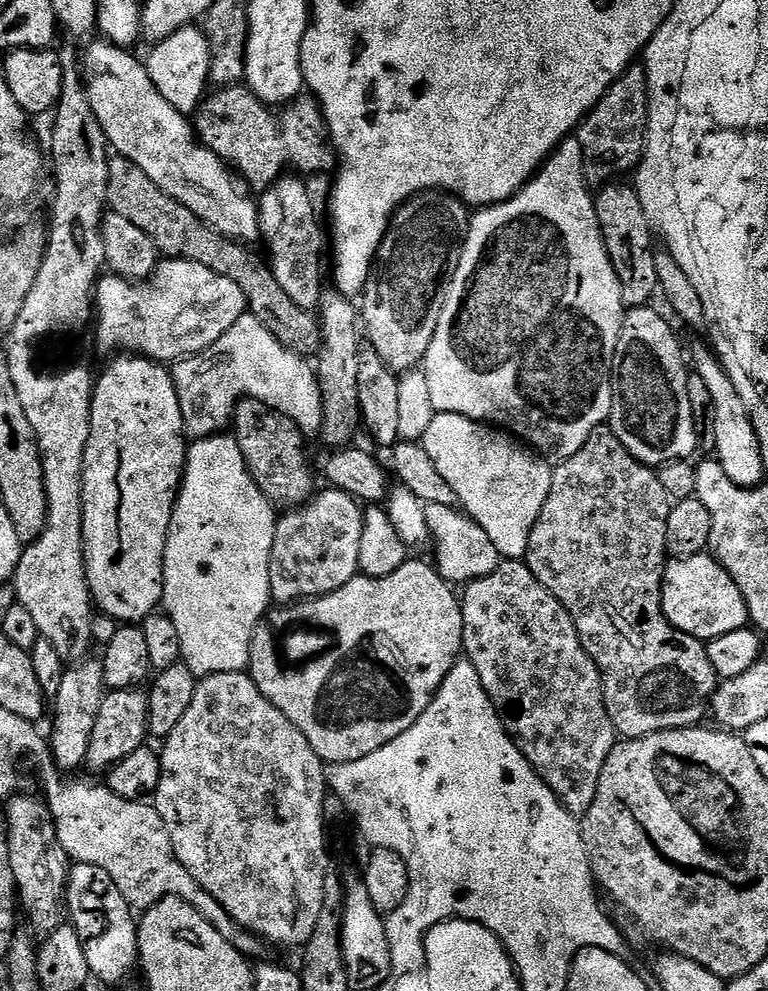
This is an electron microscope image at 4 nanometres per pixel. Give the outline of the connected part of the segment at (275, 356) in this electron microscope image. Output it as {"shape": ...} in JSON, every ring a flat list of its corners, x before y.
{"shape":[[251,314,238,318,214,346,175,361,170,371,182,406,184,431,193,441,223,433,236,415,237,404,245,398,286,414,305,437,315,437,322,426,323,398,317,369,305,357,282,346]]}

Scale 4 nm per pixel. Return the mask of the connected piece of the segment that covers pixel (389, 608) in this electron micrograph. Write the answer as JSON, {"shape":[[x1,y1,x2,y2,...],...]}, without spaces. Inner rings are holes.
{"shape":[[408,558,393,573,386,574,384,577,358,574,350,582,346,582,346,586,334,590,329,596,317,596,315,600,302,600,295,604,273,607,258,622,254,630,247,671,258,686,258,690,262,690,264,697,274,702,274,706,281,708,294,722,294,726,302,730,306,742,310,742,314,754,318,754,318,758,324,761,325,765,358,762,358,758,366,758,366,754,374,754,374,750,386,746,386,742,394,742,394,738,406,734,406,730,410,730,410,726,414,726,418,718,422,718,422,714,430,706,442,682,461,659,464,651,462,610,457,593,455,596,452,592,455,592,453,585,442,579,431,563,423,564,422,561,414,558],[380,688,384,692,392,692,392,704,376,704,373,708,368,708,368,700,379,698]]}

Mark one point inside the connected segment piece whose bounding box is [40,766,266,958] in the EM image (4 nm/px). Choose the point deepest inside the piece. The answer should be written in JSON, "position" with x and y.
{"position":[127,838]}

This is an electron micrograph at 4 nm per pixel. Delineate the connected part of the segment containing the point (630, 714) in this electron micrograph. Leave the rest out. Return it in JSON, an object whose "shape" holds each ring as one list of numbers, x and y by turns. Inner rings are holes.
{"shape":[[601,426,595,428,586,438,586,446,574,454,574,458,566,458,559,461,553,467,552,481,550,482,550,494,546,498,546,506,542,506,542,514,538,514,538,522,534,522,534,530,530,530,530,542,528,543,528,555,526,563,528,569,562,602,562,606,570,614,574,626,580,635,582,646,600,671,602,686,604,687,604,701,606,710,610,714,610,722,616,728,617,737,625,740,637,740,650,734,658,734,675,728,694,728,701,723,700,720,710,712,712,696,716,692,718,677,714,666,708,657,708,649,705,641,694,638,688,632,678,630,668,621,662,606,662,594,664,593,664,570,670,559,668,555,668,543,666,542,666,522,670,518,670,510,673,501,669,500,666,490,662,490,662,482,658,482,656,472,649,465,644,464,612,433,611,427]]}

